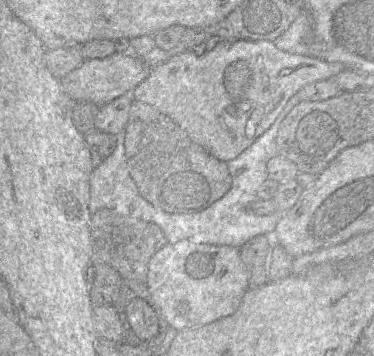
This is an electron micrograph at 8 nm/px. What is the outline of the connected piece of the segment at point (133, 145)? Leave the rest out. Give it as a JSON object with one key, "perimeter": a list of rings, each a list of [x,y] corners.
{"perimeter":[[[133,100],[125,127],[124,146],[129,173],[139,193],[153,206],[167,213],[200,212],[222,198],[231,188],[232,177],[227,162],[218,160],[194,143],[174,120],[149,104]]]}

